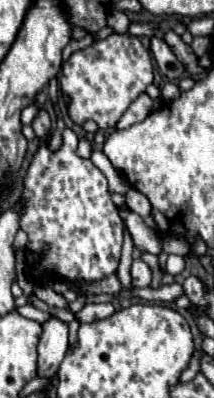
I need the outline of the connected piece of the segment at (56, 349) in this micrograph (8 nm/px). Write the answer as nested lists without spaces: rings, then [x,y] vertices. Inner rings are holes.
[[[53,317],[43,325],[43,335],[39,341],[39,361],[37,361],[37,375],[45,379],[53,379],[57,369],[69,349],[67,341],[67,325]]]

